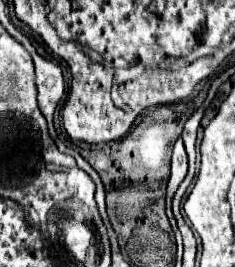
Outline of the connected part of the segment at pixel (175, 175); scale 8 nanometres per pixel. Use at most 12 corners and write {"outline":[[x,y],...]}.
{"outline":[[177,139],[171,157],[171,179],[167,199],[171,199],[187,175],[187,153],[183,139]]}

